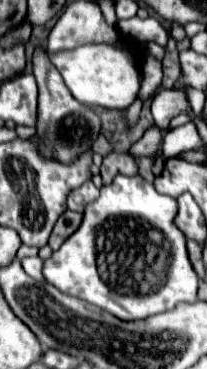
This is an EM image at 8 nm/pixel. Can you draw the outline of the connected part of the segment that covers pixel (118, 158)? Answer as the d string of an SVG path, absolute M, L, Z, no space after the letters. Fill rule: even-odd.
M110 152L108 156L104 156L100 174L104 184L110 184L116 174L126 174L126 176L138 174L138 164L130 152Z

